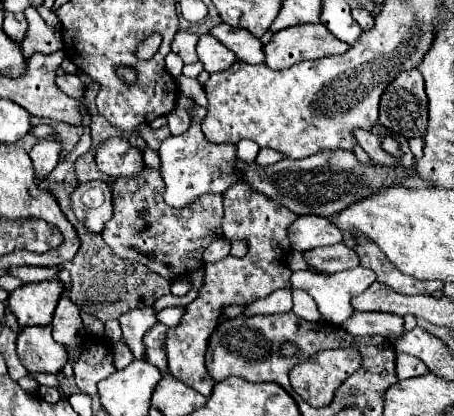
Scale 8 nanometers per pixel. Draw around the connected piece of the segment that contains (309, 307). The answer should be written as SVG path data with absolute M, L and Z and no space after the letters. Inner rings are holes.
M293 289L292 299L292 311L298 317L301 317L309 322L323 321L316 302L306 291L301 289Z

